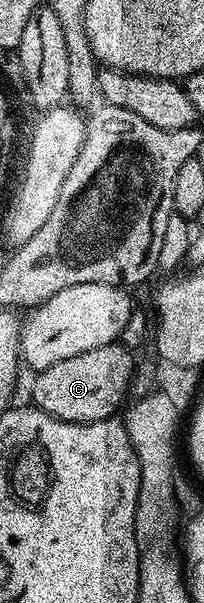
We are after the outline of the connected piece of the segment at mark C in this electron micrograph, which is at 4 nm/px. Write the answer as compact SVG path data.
M117 342L98 346L94 350L86 350L86 354L74 354L70 358L62 358L62 362L54 362L46 370L35 373L36 381L32 384L31 403L37 408L41 408L46 414L50 414L59 420L66 422L78 422L79 424L89 424L99 420L111 420L117 415L120 403L124 400L124 395L130 392L133 387L138 360L135 360L133 349L124 347Z

